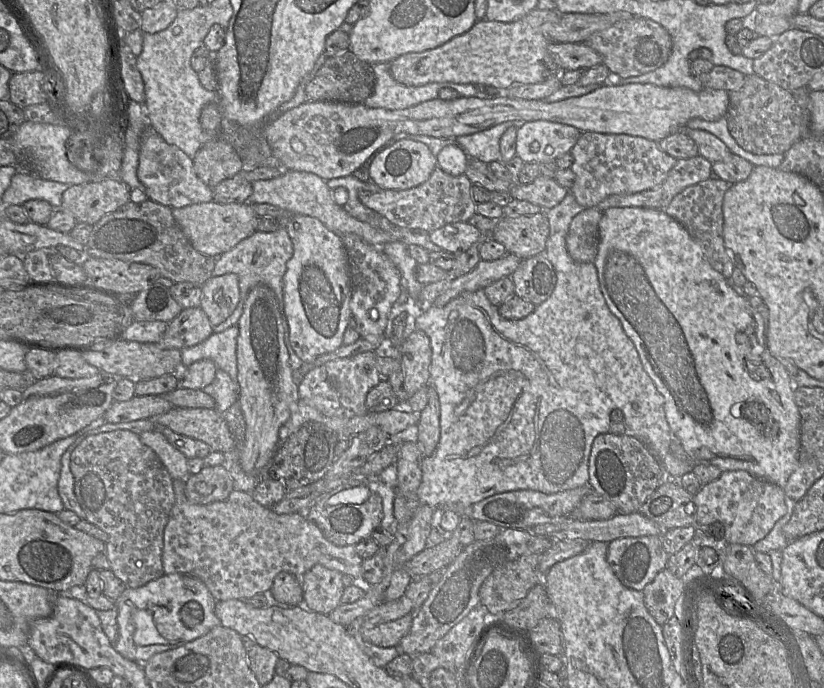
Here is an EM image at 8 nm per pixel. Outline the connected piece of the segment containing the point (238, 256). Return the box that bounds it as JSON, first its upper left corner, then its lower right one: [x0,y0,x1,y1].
[212,223,304,370]

